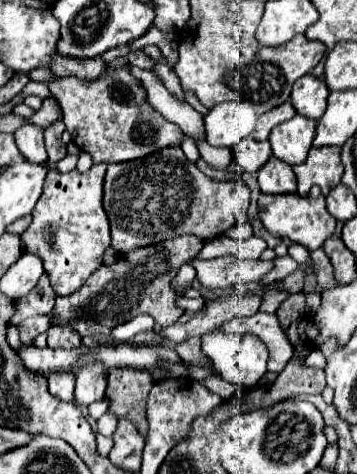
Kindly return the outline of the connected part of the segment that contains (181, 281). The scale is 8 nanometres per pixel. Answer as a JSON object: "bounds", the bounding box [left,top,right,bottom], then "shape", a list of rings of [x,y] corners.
{"bounds":[171,263,195,289],"shape":[[[185,263],[185,265],[179,269],[179,273],[173,277],[173,283],[171,283],[171,287],[173,287],[173,289],[177,289],[177,287],[189,289],[189,287],[191,287],[191,283],[193,283],[193,279],[195,279],[193,265]]]}

